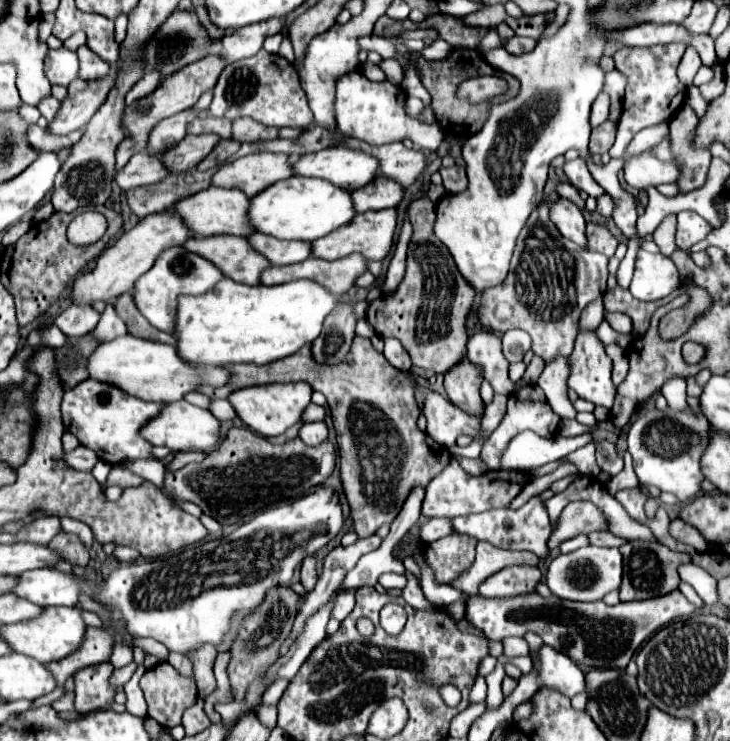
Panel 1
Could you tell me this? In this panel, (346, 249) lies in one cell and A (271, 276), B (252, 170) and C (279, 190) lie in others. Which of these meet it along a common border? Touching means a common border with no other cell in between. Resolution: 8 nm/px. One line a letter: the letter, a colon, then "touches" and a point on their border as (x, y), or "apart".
A: touches (342, 257)
B: apart
C: touches (334, 229)

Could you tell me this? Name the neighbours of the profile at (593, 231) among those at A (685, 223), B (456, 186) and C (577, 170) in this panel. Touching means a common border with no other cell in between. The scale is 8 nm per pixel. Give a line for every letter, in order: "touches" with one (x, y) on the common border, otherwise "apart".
A: apart
B: apart
C: apart

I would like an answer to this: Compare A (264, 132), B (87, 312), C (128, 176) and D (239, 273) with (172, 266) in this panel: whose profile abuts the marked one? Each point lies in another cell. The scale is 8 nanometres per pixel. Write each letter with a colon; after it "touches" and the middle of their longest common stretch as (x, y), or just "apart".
A: apart
B: apart
C: apart
D: touches (205, 259)

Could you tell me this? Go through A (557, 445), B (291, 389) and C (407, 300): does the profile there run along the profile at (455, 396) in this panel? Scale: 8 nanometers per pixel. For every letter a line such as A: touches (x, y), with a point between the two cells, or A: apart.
A: apart
B: apart
C: touches (454, 366)

